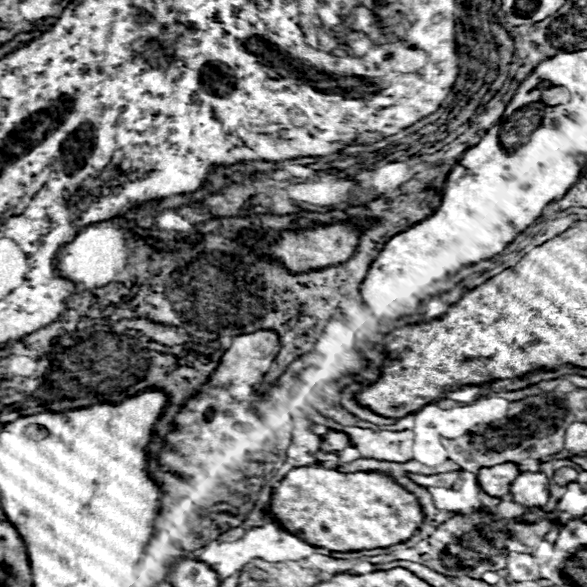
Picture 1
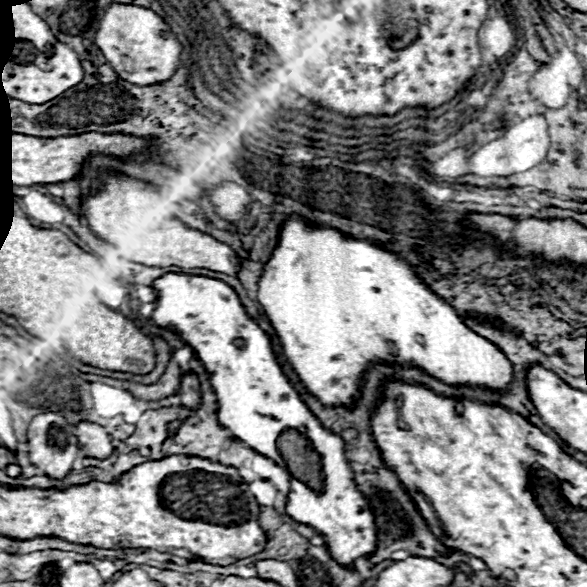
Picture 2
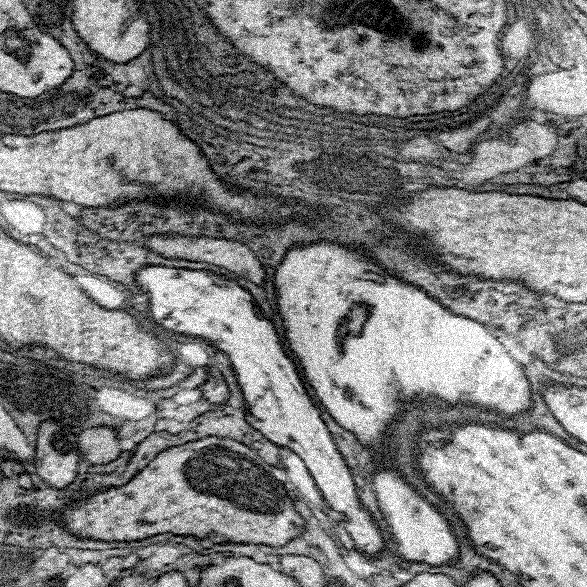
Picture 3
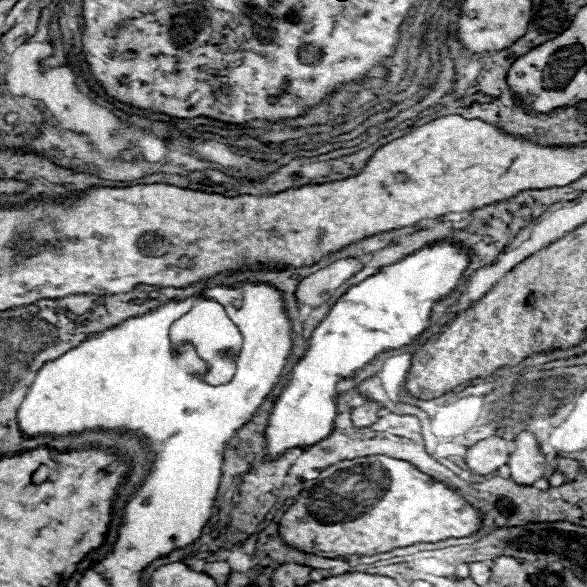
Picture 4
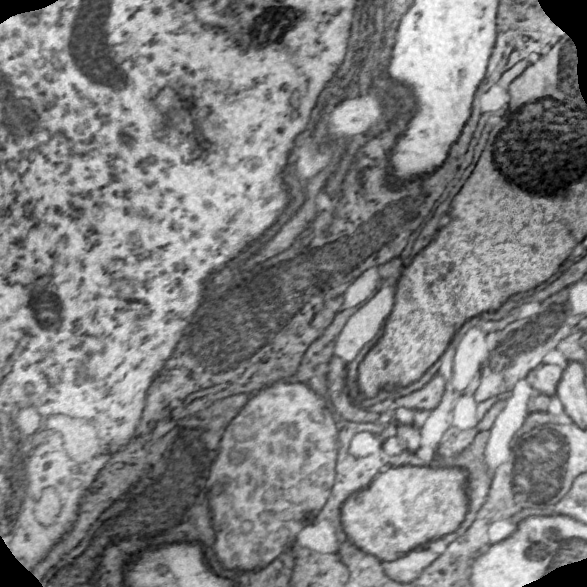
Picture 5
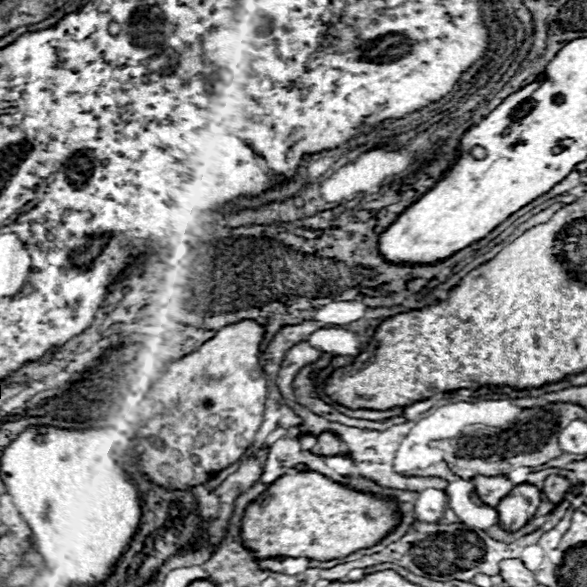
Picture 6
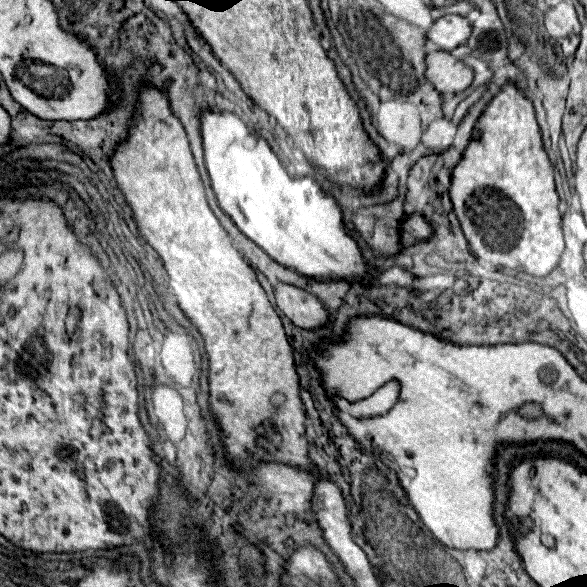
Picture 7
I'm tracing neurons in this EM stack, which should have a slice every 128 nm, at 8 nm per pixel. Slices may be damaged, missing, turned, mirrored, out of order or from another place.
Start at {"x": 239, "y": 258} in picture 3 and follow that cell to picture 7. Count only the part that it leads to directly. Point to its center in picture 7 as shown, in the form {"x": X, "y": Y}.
{"x": 304, "y": 310}

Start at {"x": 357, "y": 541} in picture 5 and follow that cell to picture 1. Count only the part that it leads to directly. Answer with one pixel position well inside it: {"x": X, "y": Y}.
{"x": 340, "y": 510}

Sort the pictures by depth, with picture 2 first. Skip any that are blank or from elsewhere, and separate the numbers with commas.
2, 3, 4, 7, 1, 6, 5

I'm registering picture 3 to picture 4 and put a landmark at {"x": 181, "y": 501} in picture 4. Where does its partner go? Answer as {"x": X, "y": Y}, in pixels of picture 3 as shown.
{"x": 412, "y": 513}

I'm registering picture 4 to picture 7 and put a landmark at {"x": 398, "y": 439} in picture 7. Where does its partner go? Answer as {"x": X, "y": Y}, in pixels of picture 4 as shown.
{"x": 137, "y": 369}

